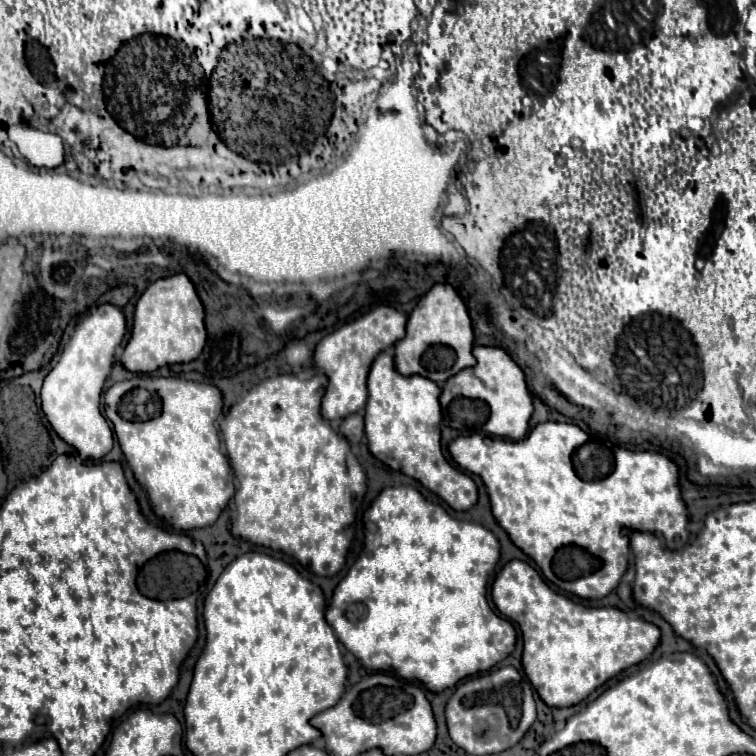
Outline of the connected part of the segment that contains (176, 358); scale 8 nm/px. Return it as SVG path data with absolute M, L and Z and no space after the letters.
M186 274L160 278L152 282L138 298L134 308L132 338L128 340L120 362L128 372L154 372L168 364L192 362L206 344L204 310L200 298Z

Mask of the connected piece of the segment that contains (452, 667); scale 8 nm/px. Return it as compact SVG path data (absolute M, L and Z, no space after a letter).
M410 486L384 488L378 494L378 498L372 502L372 506L364 512L362 520L364 520L364 548L362 548L360 556L356 558L354 566L348 570L346 578L336 586L332 600L326 608L326 622L334 628L338 640L344 644L344 648L348 652L352 652L364 668L372 668L376 672L392 672L404 680L422 682L430 692L442 692L446 688L456 686L466 676L488 672L514 650L514 644L516 644L514 626L506 618L500 618L498 614L494 614L494 610L488 606L488 600L486 600L488 574L494 570L494 566L500 558L500 544L490 530L486 530L484 526L474 524L474 522L454 520L442 506L428 502L418 490L414 490Z

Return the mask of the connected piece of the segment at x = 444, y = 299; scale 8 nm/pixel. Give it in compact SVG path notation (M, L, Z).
M434 284L408 316L406 336L394 344L394 368L402 376L424 376L438 386L460 370L476 364L472 356L472 322L462 298L450 284Z

